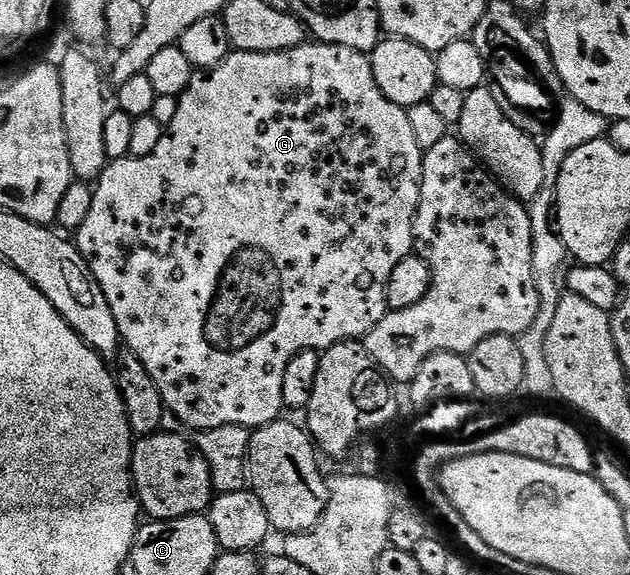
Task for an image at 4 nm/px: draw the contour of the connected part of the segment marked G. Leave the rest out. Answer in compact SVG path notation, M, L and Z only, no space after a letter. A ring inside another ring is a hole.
M305 43L293 49L274 51L273 53L233 51L218 67L197 72L186 87L184 94L177 100L174 123L170 123L165 128L158 147L154 147L154 151L150 151L150 155L145 157L127 156L117 161L109 161L108 166L102 171L100 180L95 182L92 190L90 215L86 215L86 223L82 223L82 227L75 230L74 240L82 259L86 259L98 287L102 287L102 295L106 295L106 303L110 303L114 323L118 323L121 342L131 353L138 355L138 359L142 359L142 367L146 367L146 371L150 371L150 379L154 379L154 383L162 395L165 410L174 414L181 426L188 428L189 425L192 431L203 431L227 425L240 425L244 429L255 431L263 425L269 425L271 421L281 420L282 414L285 412L282 399L282 375L286 375L286 363L290 363L290 359L294 359L294 355L307 349L323 351L343 341L363 339L390 312L386 303L386 283L390 281L390 271L394 271L394 267L398 267L398 263L402 263L402 259L409 257L414 249L412 236L414 235L414 219L420 202L420 180L422 179L424 155L425 150L418 147L418 138L415 137L414 130L410 127L408 110L402 108L398 103L390 103L390 99L386 99L386 95L382 95L382 91L378 87L378 79L374 79L369 54L359 53L350 47L341 45Z

